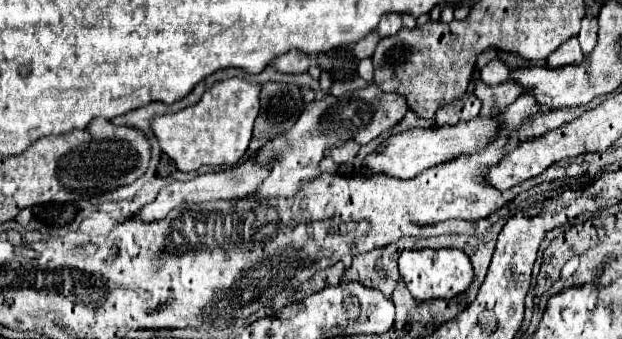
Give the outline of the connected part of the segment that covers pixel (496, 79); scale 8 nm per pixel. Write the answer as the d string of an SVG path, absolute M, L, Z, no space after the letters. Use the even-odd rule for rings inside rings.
M496 58L496 60L492 60L490 64L484 66L480 78L482 78L484 84L488 84L488 86L496 86L496 84L506 82L508 76L510 76L510 70Z

